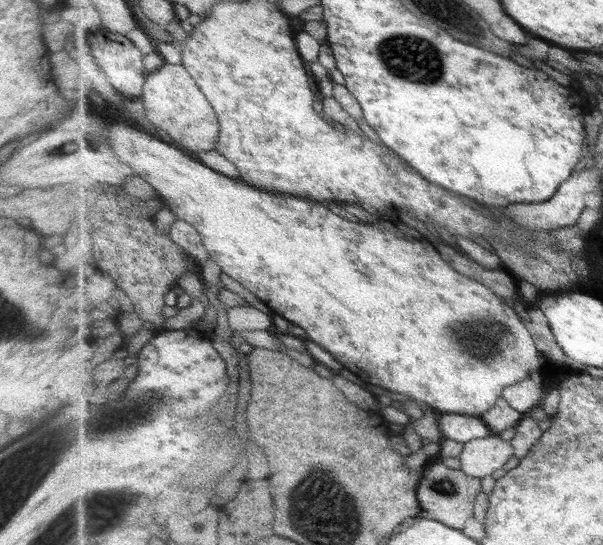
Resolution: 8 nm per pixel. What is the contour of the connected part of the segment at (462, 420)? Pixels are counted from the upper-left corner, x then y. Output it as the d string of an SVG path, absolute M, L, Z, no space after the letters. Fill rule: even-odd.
M445 413L442 414L440 426L446 439L465 445L495 435L483 418L475 416Z

